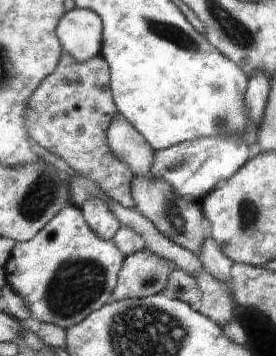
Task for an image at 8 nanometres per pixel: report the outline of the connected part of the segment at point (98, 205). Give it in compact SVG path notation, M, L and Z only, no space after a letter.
M89 197L86 202L80 206L85 215L87 224L100 237L112 239L121 226L120 222L110 211L109 205L100 198Z

